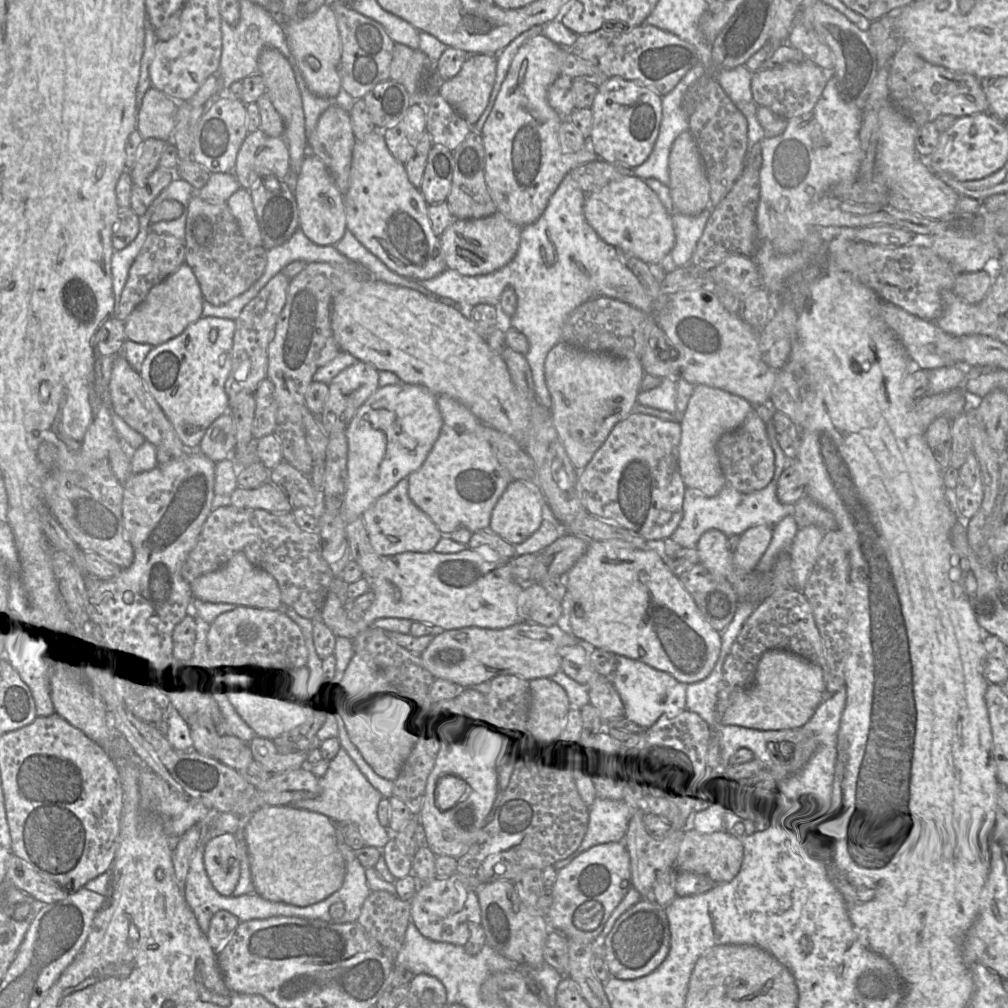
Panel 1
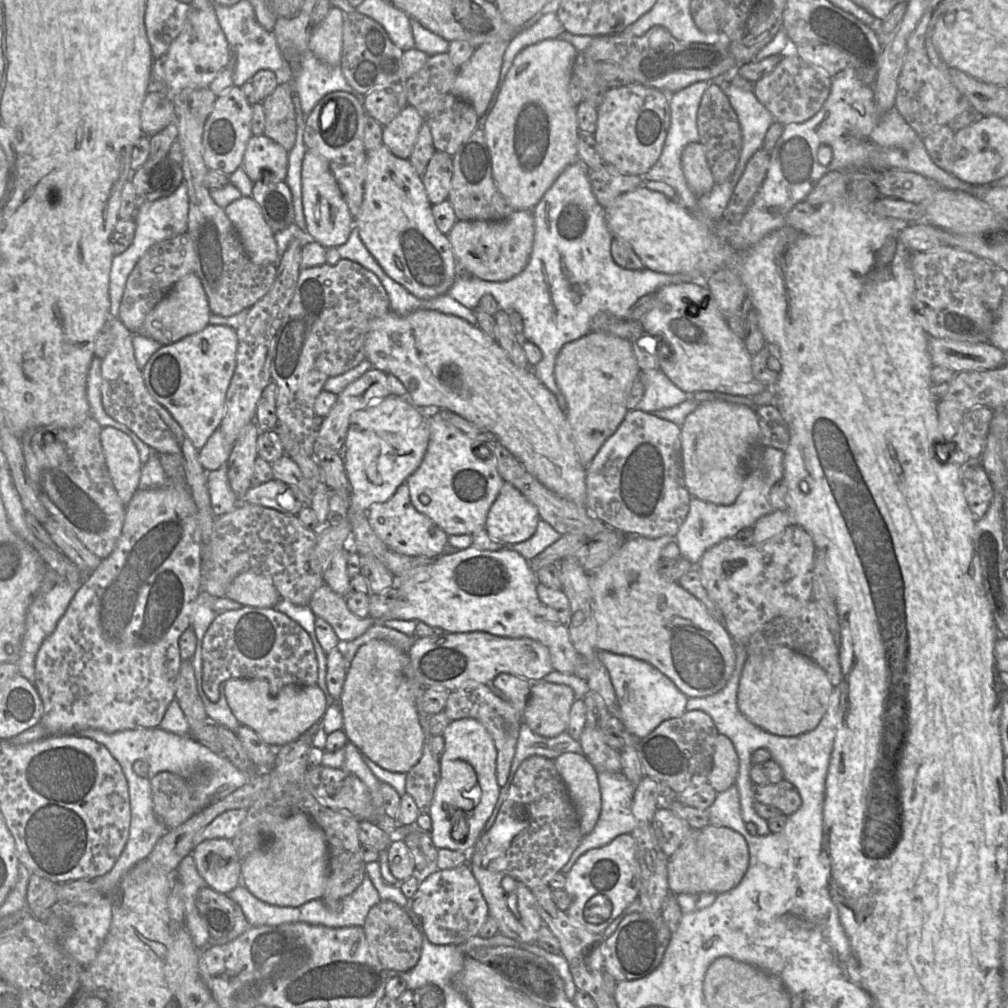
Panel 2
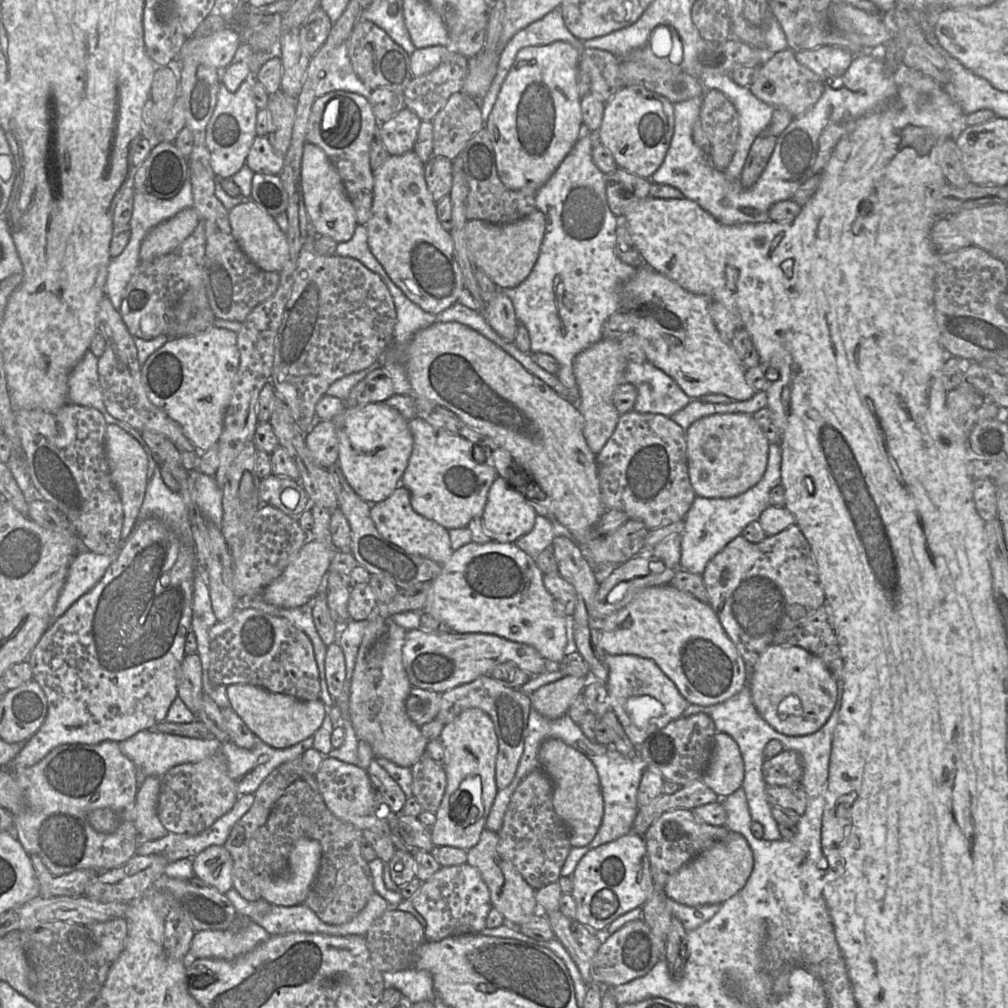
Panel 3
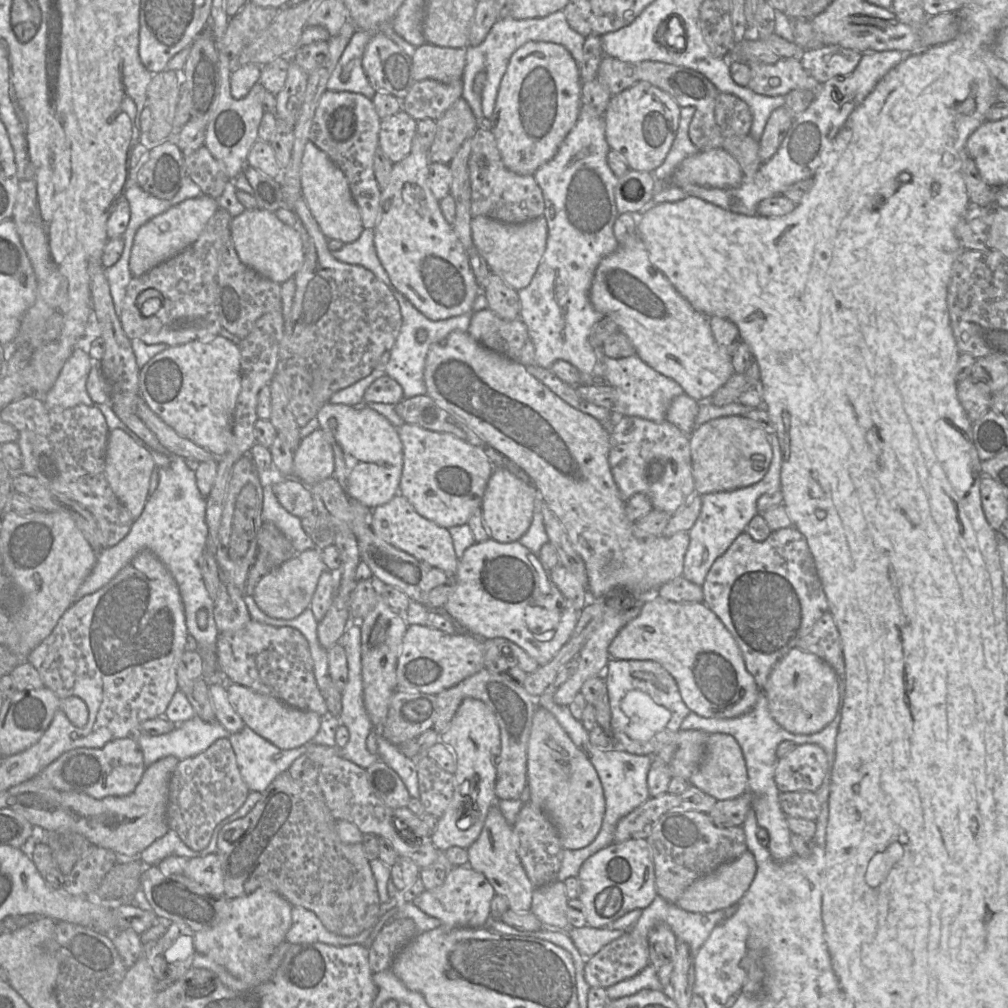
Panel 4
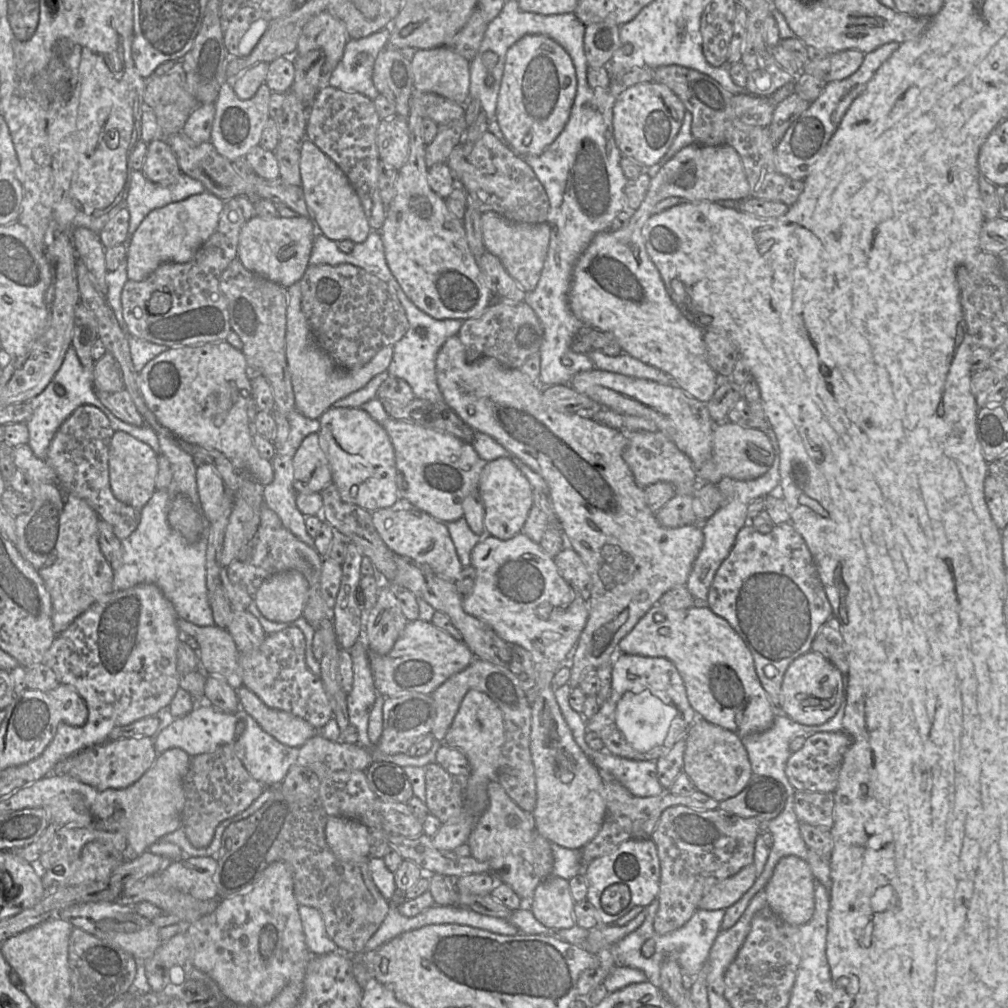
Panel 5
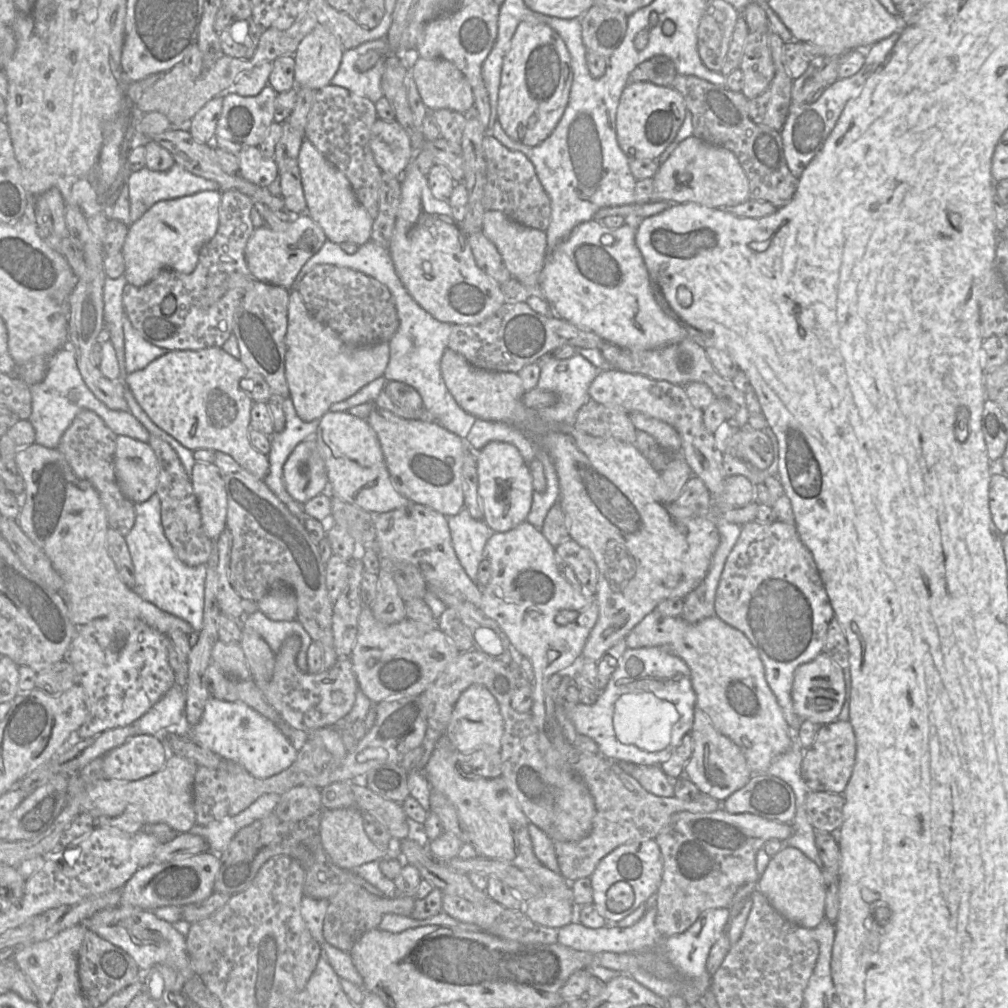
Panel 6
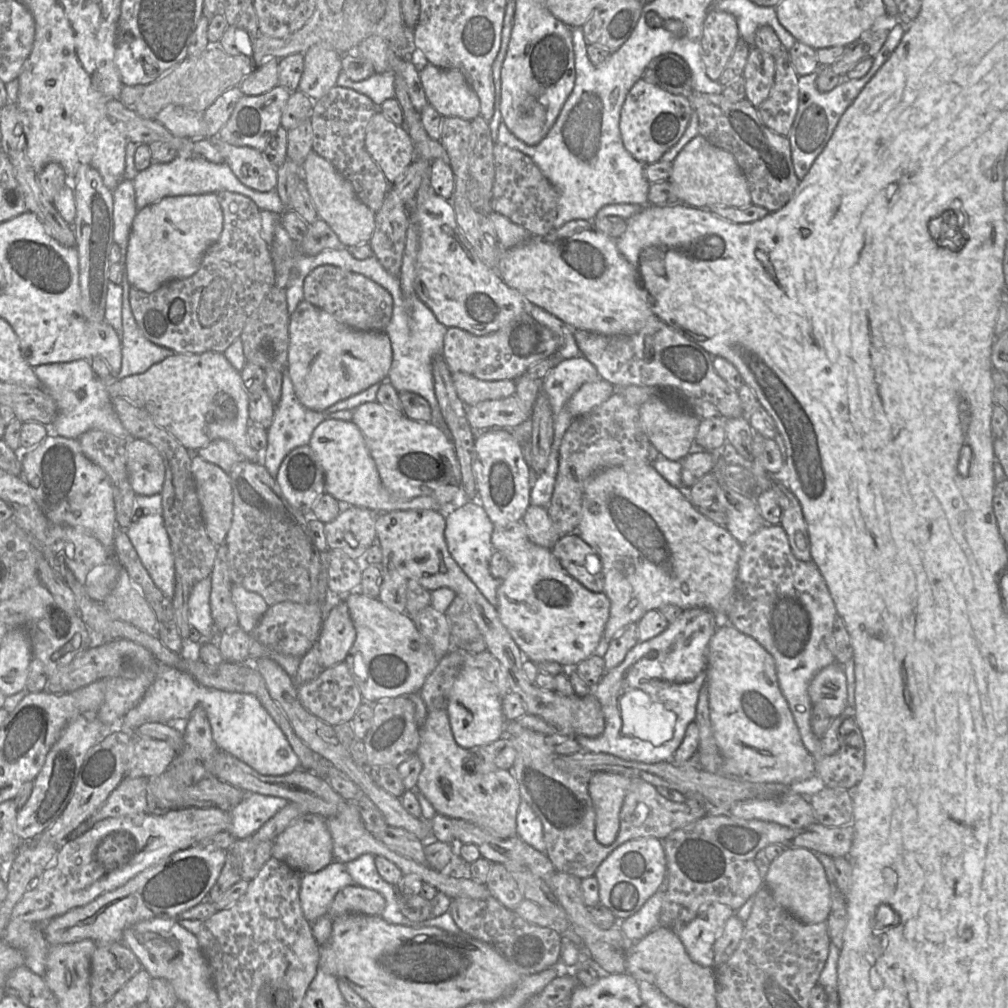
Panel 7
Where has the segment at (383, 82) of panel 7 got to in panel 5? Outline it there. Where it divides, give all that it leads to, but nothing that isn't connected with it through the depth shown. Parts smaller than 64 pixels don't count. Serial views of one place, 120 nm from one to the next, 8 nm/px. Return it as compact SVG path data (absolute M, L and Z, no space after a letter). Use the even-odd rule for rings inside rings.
M385 27L364 38L349 38L328 85L345 92L363 94L374 101L379 95L373 83L374 63L379 52L387 46L390 34L391 27Z

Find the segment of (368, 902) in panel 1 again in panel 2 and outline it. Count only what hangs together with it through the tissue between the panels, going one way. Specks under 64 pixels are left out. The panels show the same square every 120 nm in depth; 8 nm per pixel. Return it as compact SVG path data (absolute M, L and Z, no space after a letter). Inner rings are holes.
M381 900L368 912L362 929L371 950L386 970L406 972L419 961L424 933L414 925L404 907L389 900Z

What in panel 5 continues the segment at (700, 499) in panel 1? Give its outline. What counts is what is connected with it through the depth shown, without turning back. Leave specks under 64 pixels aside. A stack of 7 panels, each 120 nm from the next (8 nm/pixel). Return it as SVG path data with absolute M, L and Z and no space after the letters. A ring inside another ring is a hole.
M766 433L774 450L774 460L771 468L762 476L753 480L735 480L722 478L716 485L724 497L723 505L708 519L702 522L702 547L692 565L686 587L695 600L695 604L706 604L709 588L713 578L724 559L728 556L739 530L749 523L748 505L758 497L766 497L780 489L780 450L775 433Z

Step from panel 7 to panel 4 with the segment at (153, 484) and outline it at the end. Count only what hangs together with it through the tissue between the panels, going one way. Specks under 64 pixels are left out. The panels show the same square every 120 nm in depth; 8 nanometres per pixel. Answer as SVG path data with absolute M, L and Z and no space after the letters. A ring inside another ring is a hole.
M117 428L109 431L105 455L106 479L120 502L130 512L135 521L142 513L148 499L150 478L155 470L151 453L136 443L126 432Z

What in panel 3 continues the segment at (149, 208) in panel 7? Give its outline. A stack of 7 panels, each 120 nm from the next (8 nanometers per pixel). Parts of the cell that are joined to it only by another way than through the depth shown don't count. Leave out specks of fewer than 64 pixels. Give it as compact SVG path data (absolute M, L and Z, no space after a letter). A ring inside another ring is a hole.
M190 207L158 224L141 243L140 261L148 261L173 251L194 231L199 221L196 210Z

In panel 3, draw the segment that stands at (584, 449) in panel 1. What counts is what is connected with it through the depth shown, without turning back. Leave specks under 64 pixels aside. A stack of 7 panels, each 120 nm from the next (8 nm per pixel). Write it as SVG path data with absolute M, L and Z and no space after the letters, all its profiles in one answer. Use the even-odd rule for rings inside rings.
M602 338L600 341L592 344L574 358L572 368L578 387L578 401L576 406L584 418L583 434L586 443L595 455L601 451L617 426L620 414L613 404L613 393L619 385L624 383L623 375L627 363L628 360L621 352L618 340L607 338Z

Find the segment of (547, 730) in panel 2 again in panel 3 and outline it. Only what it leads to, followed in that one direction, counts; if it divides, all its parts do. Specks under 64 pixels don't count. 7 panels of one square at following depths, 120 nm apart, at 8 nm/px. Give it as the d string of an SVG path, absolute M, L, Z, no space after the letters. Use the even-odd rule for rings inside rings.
M564 676L530 694L531 706L545 718L555 720L568 714L573 700L590 681L590 676Z

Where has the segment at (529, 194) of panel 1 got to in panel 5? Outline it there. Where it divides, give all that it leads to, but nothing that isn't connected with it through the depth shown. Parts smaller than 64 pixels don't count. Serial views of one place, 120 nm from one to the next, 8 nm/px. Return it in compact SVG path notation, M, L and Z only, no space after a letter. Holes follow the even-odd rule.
M526 35L506 54L495 120L505 143L519 156L541 154L564 128L576 94L575 67L568 53L544 35Z

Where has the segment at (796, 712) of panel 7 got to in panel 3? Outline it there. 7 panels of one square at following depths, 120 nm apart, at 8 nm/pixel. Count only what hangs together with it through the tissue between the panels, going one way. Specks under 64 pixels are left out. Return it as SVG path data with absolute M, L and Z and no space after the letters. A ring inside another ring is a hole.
M795 524L776 535L766 536L759 543L737 536L708 562L701 576L708 604L748 668L755 666L761 653L773 643L780 630L790 627L790 623L801 622L825 605L815 559L807 540Z

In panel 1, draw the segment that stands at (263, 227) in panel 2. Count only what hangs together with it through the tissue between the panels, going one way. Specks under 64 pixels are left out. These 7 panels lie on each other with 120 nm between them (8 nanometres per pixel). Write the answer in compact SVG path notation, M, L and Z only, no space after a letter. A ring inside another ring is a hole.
M240 187L228 198L226 203L247 242L252 246L263 246L250 192Z

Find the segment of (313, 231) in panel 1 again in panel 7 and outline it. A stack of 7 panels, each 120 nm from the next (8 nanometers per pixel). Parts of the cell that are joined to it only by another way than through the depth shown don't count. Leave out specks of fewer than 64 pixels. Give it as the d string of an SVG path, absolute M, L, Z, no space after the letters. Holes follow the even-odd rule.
M312 150L301 168L304 180L318 217L324 220L344 247L369 243L375 228L375 213L357 197L352 184L336 168Z

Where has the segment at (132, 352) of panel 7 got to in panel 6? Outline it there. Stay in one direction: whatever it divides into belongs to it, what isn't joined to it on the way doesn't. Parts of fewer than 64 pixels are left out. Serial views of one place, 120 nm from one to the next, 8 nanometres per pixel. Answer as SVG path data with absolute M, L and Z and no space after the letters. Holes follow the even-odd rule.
M123 315L125 367L128 374L144 369L153 360L168 352L147 340L133 327L128 316Z

